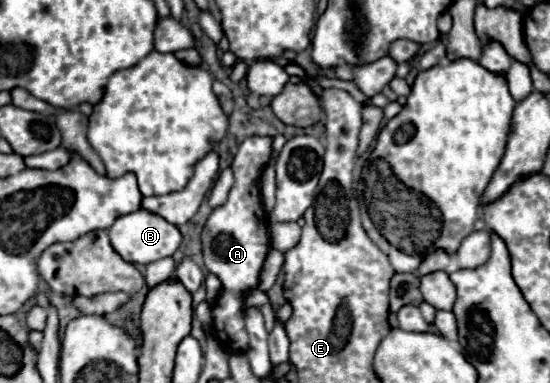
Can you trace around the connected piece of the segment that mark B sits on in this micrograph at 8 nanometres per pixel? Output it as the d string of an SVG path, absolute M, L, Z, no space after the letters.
M138 210L132 212L128 216L120 216L110 228L108 228L108 236L112 242L112 248L128 262L134 264L150 264L154 260L172 256L178 246L182 244L182 232L178 226L166 222L162 216L158 214L150 214L148 210Z

